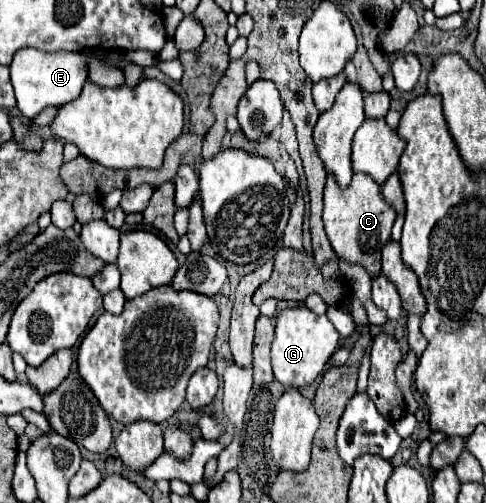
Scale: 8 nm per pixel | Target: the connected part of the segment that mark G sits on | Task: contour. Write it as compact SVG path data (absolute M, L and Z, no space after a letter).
M306 306L282 310L276 320L276 336L272 344L274 378L284 386L310 386L324 372L330 356L338 348L338 340L340 334L336 334L336 328L328 322L326 316L318 316Z

